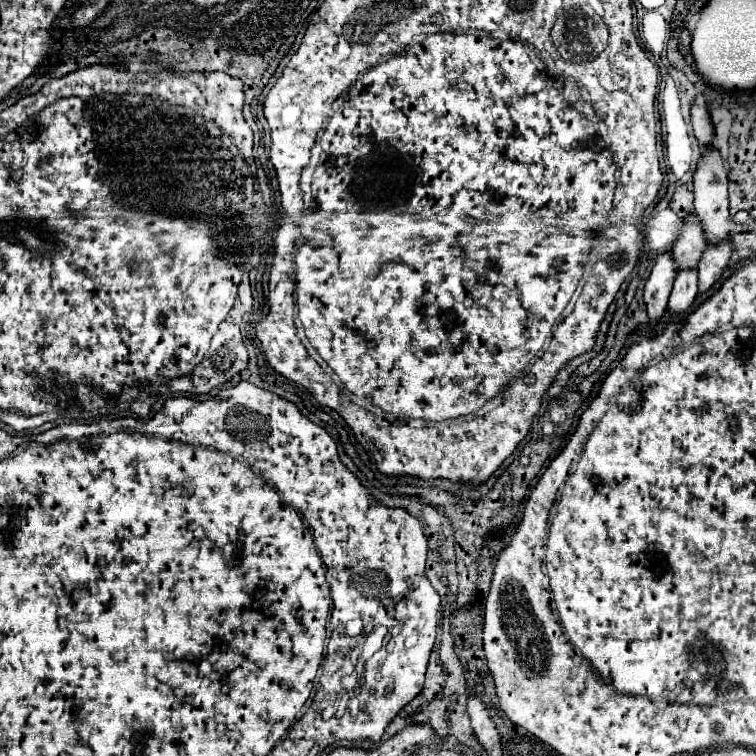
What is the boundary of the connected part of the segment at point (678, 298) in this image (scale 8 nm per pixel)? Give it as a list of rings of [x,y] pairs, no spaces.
[[[694,269],[680,271],[678,277],[676,277],[676,281],[674,281],[672,293],[670,293],[668,311],[670,313],[682,313],[682,311],[686,311],[694,303],[696,291],[698,291],[698,275],[696,275],[696,271]]]

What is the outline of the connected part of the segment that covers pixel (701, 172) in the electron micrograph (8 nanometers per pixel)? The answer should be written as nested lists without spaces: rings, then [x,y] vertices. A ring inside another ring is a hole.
[[[716,147],[706,149],[706,153],[702,155],[698,169],[694,173],[694,213],[702,223],[702,229],[706,233],[706,241],[708,245],[716,245],[720,241],[724,241],[726,237],[730,237],[730,229],[734,227],[730,213],[728,213],[728,177],[722,165],[722,157],[720,151]]]

